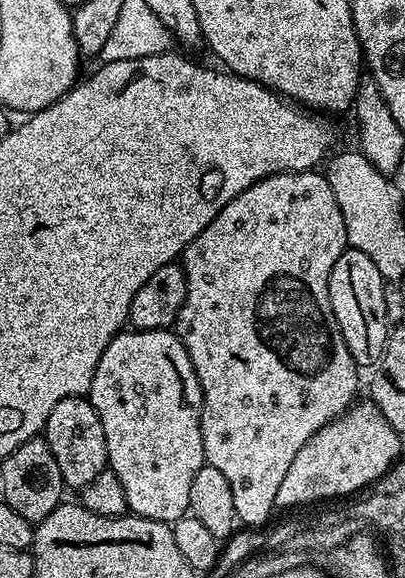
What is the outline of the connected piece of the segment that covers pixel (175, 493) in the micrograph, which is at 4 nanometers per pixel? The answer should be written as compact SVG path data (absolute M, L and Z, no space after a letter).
M171 329L120 331L111 338L105 353L101 353L101 361L97 361L89 398L97 417L101 417L107 466L117 481L121 481L121 489L125 489L128 512L142 519L174 525L182 515L188 514L189 488L193 485L193 477L197 477L197 469L205 466L203 434L199 428L203 394L193 361L189 361L189 353L179 336Z

